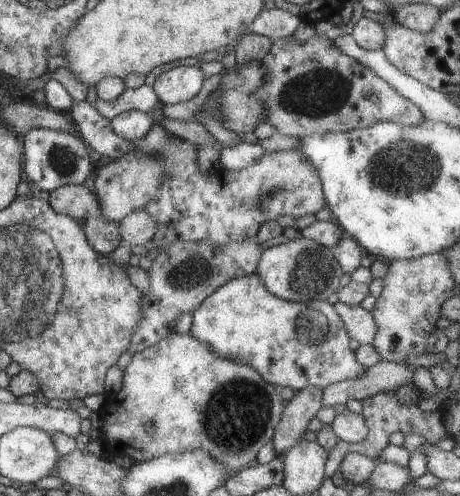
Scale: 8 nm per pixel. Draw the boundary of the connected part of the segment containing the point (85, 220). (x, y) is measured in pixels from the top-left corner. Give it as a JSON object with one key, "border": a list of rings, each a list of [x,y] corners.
{"border":[[[83,184],[64,185],[49,194],[48,202],[52,209],[75,219],[96,253],[109,256],[122,244],[119,223],[108,221],[106,215],[102,215],[98,197]]]}

